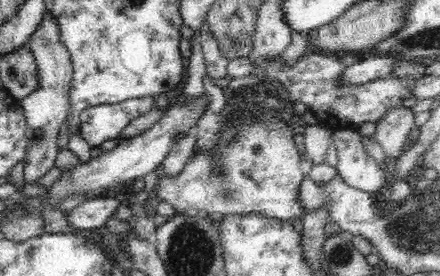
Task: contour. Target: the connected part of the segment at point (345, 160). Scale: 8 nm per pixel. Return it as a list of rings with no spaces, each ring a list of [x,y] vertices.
[[[357,130],[334,131],[333,141],[339,160],[336,170],[345,183],[374,197],[384,197],[387,189],[384,172],[363,147]]]

